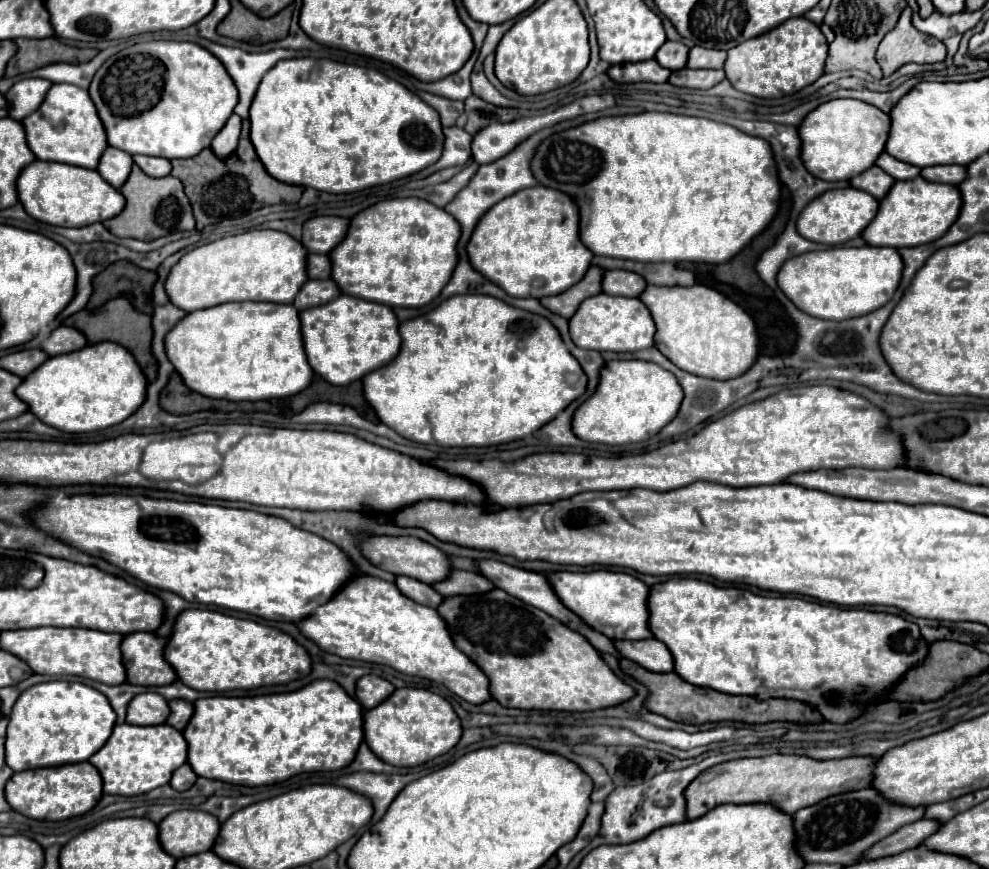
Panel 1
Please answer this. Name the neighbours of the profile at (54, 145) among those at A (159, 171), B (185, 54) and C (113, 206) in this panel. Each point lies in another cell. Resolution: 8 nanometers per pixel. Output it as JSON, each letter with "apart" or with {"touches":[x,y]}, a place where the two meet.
{"A":"apart","B":{"touches":[99,117]},"C":{"touches":[66,162]}}

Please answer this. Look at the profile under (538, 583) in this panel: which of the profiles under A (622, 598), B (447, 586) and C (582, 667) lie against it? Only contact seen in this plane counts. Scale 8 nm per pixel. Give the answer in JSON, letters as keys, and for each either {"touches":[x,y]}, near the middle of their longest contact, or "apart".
{"A":{"touches":[573,611]},"B":{"touches":[486,578]},"C":{"touches":[550,615]}}

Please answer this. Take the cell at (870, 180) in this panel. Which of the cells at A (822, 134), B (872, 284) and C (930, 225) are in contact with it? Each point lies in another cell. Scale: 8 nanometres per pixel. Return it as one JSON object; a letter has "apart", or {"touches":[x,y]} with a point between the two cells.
{"A":{"touches":[864,172]},"B":"apart","C":{"touches":[888,191]}}

